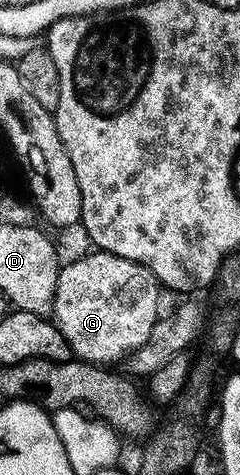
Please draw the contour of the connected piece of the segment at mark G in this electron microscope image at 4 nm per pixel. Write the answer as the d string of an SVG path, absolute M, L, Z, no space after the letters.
M93 251L61 266L56 279L52 321L63 333L71 347L73 356L79 361L89 361L92 365L109 366L109 361L129 358L152 335L160 316L158 310L158 277L147 265L124 259L115 253Z

